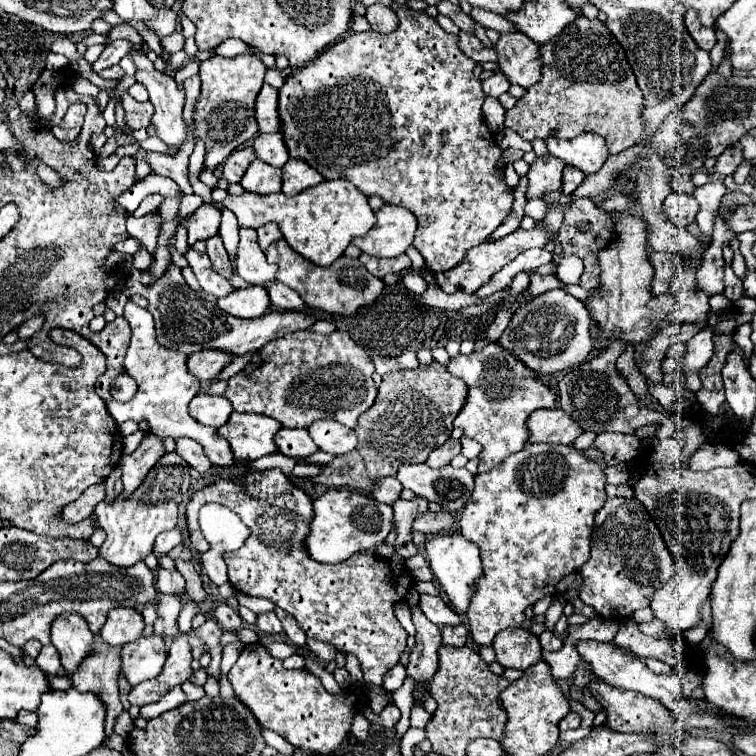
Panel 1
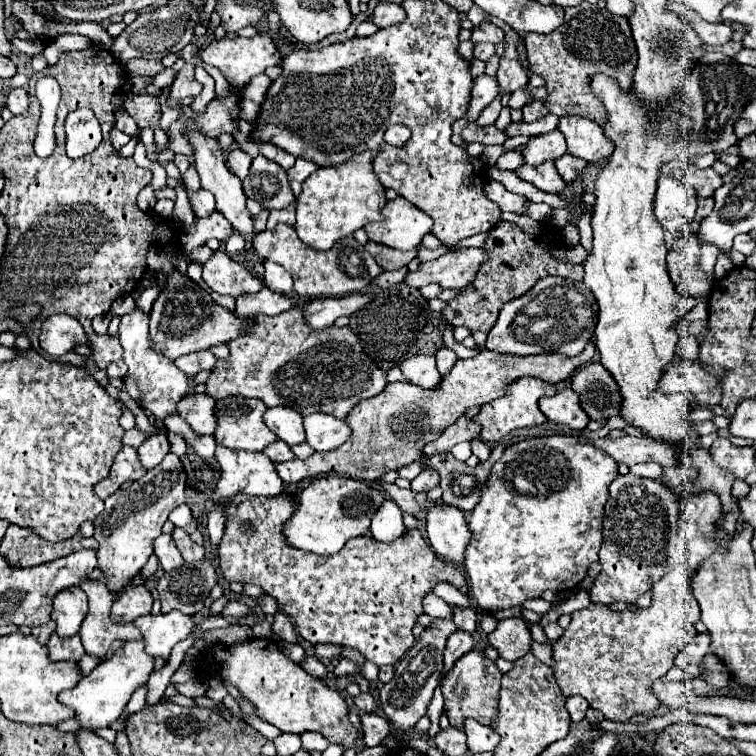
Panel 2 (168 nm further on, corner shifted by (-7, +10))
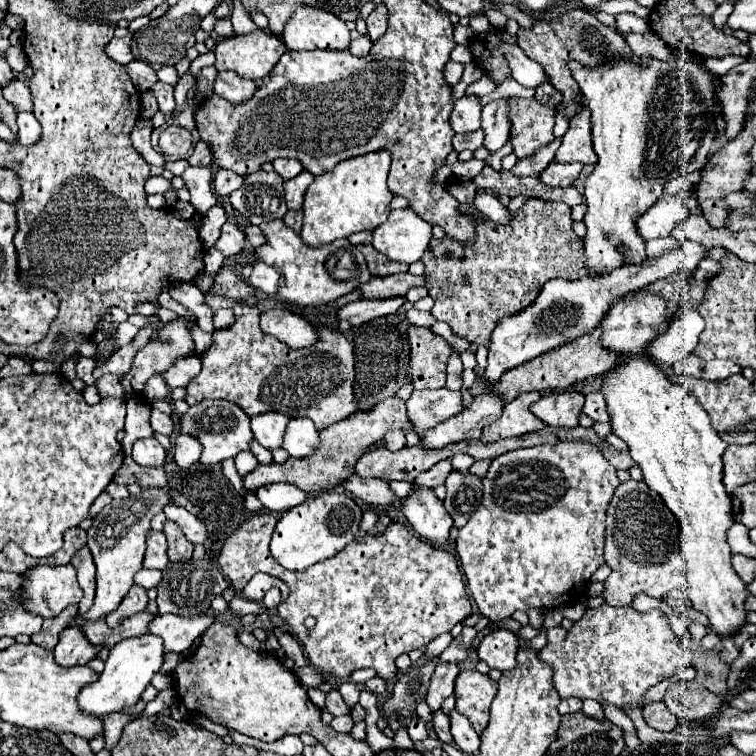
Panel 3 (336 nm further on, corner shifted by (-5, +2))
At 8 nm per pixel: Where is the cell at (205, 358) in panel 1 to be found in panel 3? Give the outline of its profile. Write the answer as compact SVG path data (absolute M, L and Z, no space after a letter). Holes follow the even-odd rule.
M192 355L192 357L186 357L186 359L180 359L176 361L166 373L164 373L164 379L166 383L174 389L174 387L186 387L194 377L196 373L202 371L202 361Z

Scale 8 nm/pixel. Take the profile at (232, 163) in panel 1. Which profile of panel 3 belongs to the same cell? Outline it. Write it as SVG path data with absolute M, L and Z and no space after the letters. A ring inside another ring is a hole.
M218 169L214 175L214 191L220 197L228 197L232 191L236 191L242 185L244 177L230 171L230 169Z

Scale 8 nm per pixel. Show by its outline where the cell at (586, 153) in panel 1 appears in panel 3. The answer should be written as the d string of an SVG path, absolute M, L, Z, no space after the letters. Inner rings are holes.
M588 107L570 119L570 127L566 135L562 137L562 145L556 151L556 161L570 163L570 161L580 161L584 165L596 165L596 153L592 149L592 123L590 123L590 113Z

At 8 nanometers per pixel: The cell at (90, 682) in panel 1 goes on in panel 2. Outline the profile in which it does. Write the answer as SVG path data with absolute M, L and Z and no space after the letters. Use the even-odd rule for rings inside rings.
M98 579L84 581L80 585L88 595L88 615L82 621L80 637L88 655L96 655L100 659L106 657L112 641L134 641L140 639L142 633L134 623L114 623L110 619L110 607L114 603L114 595L106 589Z

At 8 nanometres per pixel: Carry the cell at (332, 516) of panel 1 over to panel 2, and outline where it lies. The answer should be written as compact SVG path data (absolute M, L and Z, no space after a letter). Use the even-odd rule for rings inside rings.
M320 477L314 479L306 489L298 493L298 505L294 515L284 523L284 539L290 547L310 551L316 555L334 555L338 553L344 543L352 537L368 535L370 519L382 505L384 495L356 479L348 477Z

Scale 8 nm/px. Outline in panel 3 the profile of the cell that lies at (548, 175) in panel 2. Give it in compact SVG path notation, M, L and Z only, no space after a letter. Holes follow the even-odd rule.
M554 139L552 145L546 145L544 149L540 149L540 153L536 153L536 157L528 157L524 161L518 161L514 167L512 167L512 173L516 177L540 177L540 173L554 161L554 153L560 145L560 139Z

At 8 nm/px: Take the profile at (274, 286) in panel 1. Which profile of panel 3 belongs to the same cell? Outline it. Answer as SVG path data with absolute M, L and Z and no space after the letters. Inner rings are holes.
M258 261L258 263L254 263L254 271L252 271L248 283L258 293L264 293L264 295L272 297L278 291L278 279L280 279L280 275L276 273L276 269L272 269L272 267L264 265L262 261Z

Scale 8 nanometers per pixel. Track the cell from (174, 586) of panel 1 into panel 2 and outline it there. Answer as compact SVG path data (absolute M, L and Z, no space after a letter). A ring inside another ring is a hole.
M162 533L156 541L154 541L154 555L158 557L160 565L164 571L172 571L176 569L178 565L182 565L182 555L178 553L174 541L170 535Z

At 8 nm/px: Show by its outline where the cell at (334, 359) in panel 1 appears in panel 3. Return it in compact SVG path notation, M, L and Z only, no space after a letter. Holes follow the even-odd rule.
M206 293L206 305L212 309L232 309L236 315L236 323L224 331L214 331L214 345L208 349L202 359L202 371L188 383L188 405L198 405L204 399L228 399L236 401L250 417L258 413L284 413L288 417L310 417L318 429L326 429L332 423L352 415L358 409L358 399L354 395L354 355L350 341L336 329L326 323L314 321L312 327L318 331L316 343L304 349L292 349L276 337L262 333L258 323L258 307L242 303L238 299L230 299L218 293Z

